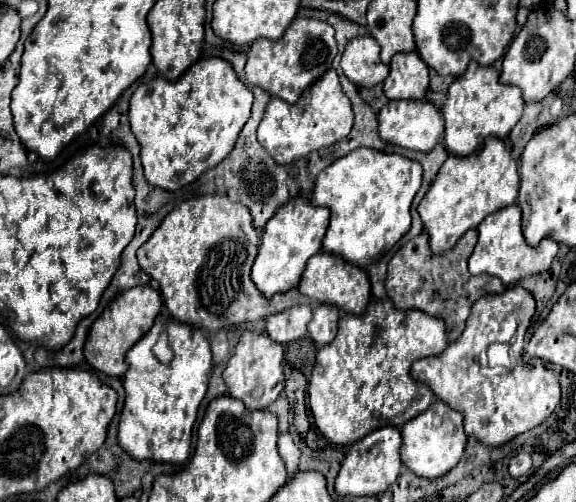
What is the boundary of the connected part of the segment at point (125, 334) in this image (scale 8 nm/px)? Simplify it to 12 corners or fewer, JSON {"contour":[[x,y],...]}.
{"contour":[[122,292],[92,324],[86,362],[126,372],[126,352],[152,328],[162,296]]}

